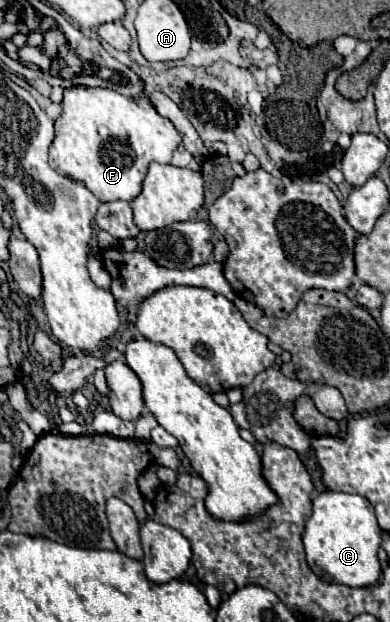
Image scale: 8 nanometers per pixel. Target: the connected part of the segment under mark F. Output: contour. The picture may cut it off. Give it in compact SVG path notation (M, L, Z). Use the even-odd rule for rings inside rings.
M66 88L62 114L54 126L56 138L50 146L50 166L82 182L100 202L134 200L142 190L148 164L170 164L172 152L182 142L174 124L160 116L150 102L126 98L108 88Z

